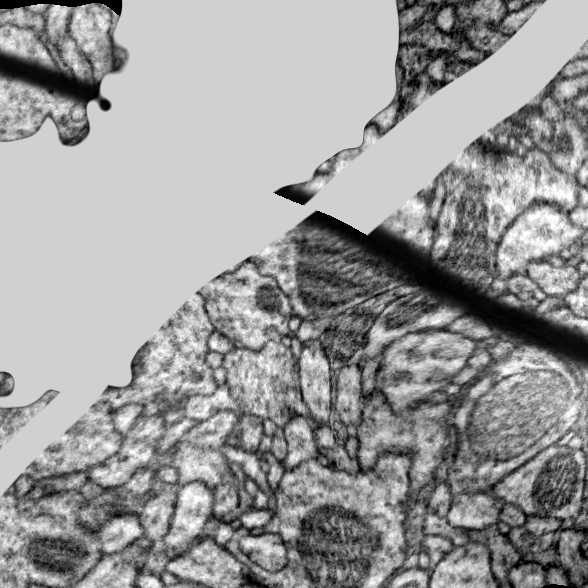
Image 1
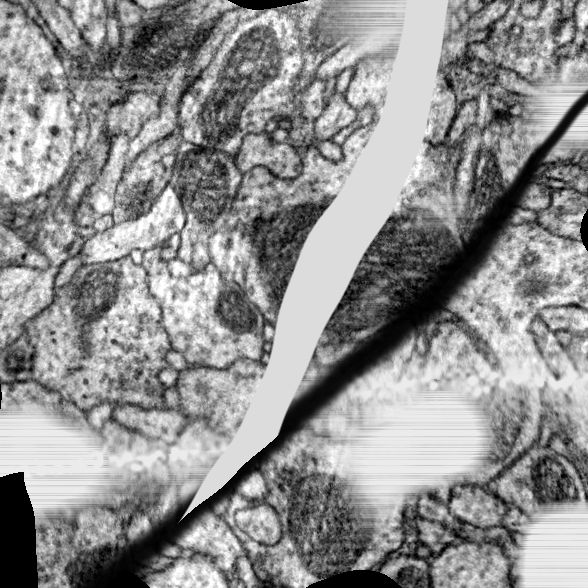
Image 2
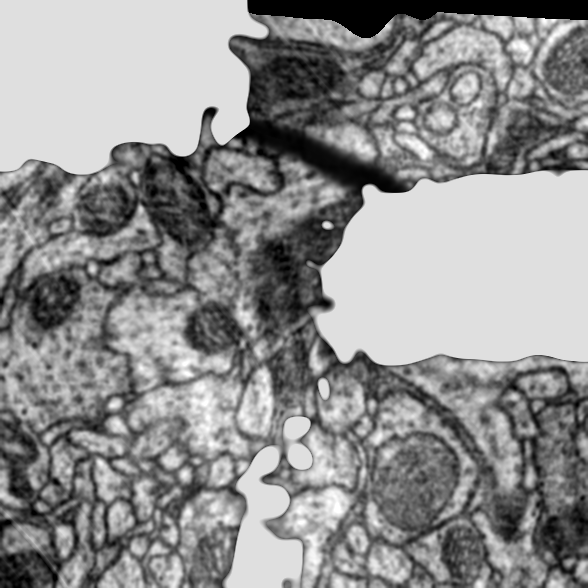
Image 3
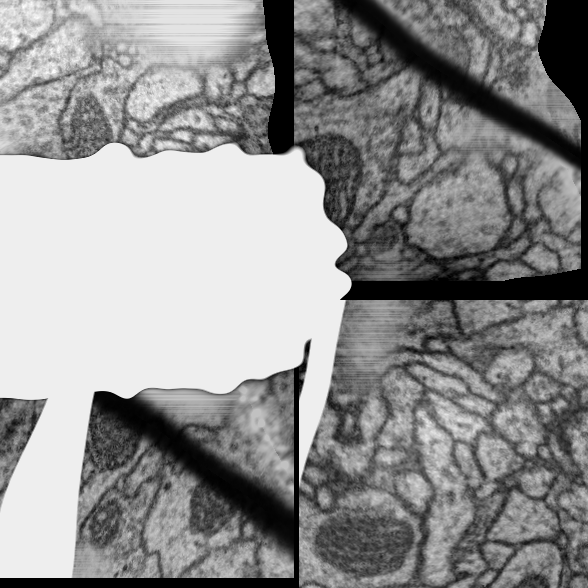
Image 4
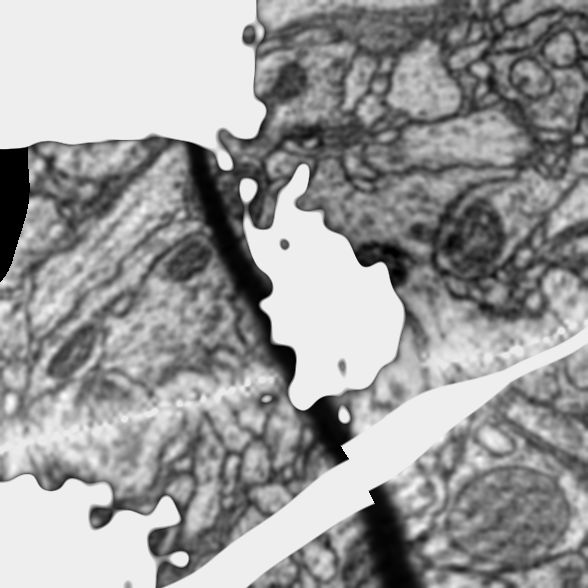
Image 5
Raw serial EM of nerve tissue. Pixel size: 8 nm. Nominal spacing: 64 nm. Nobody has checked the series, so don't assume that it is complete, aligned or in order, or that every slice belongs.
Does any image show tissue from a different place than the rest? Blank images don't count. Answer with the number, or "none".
none

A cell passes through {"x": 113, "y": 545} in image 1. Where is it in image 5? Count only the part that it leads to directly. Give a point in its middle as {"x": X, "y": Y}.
{"x": 180, "y": 490}

